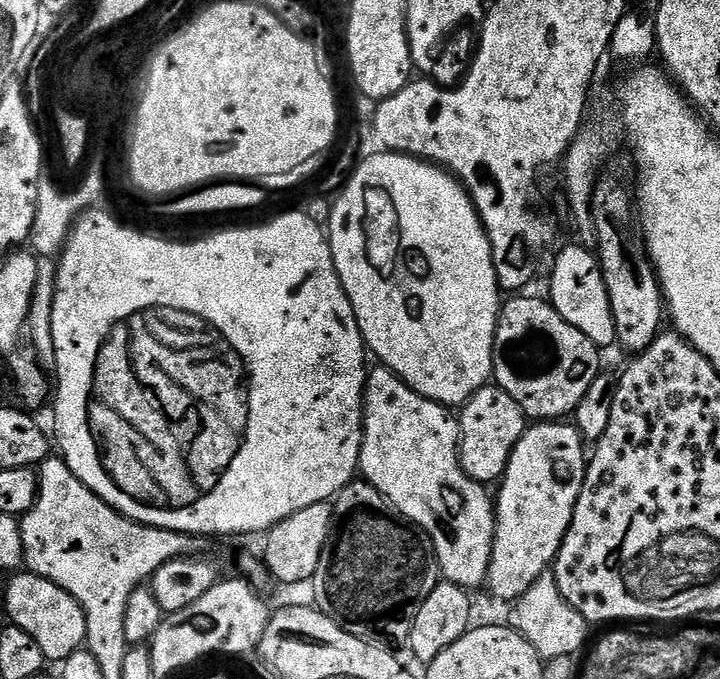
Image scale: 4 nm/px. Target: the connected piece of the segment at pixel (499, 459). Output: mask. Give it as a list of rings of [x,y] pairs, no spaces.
[[[499,386],[479,388],[468,399],[467,404],[459,409],[460,421],[460,464],[464,472],[472,480],[488,486],[503,477],[506,466],[510,462],[510,454],[514,446],[522,438],[526,427],[526,417],[518,402],[506,394]]]

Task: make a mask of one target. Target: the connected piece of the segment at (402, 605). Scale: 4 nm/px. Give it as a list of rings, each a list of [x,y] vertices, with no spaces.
[[[356,478],[337,494],[328,541],[322,550],[318,570],[314,570],[310,581],[315,607],[322,614],[358,638],[400,650],[408,643],[422,602],[430,598],[430,590],[434,590],[441,580],[440,563],[436,561],[432,539],[413,520],[407,520],[374,485]]]

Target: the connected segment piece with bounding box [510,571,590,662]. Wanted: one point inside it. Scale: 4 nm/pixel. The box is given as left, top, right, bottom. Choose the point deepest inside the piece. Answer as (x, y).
(542, 616)

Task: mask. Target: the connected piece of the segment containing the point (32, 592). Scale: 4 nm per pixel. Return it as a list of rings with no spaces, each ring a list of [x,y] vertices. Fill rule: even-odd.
[[[24,570],[8,580],[6,594],[7,619],[15,627],[26,630],[38,646],[42,646],[45,661],[63,662],[86,644],[86,614],[82,606],[66,590],[54,582]]]

